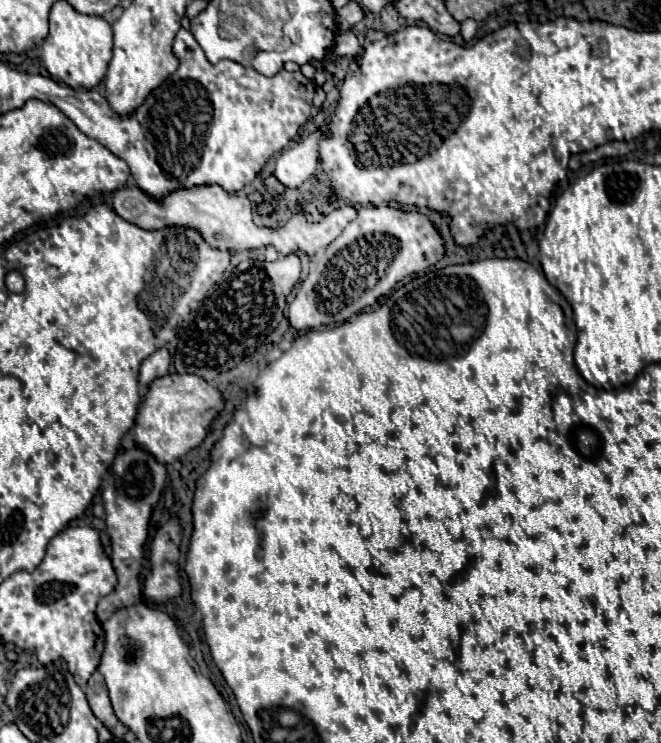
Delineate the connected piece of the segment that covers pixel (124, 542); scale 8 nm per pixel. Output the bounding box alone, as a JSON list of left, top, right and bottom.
[96,446,166,622]

